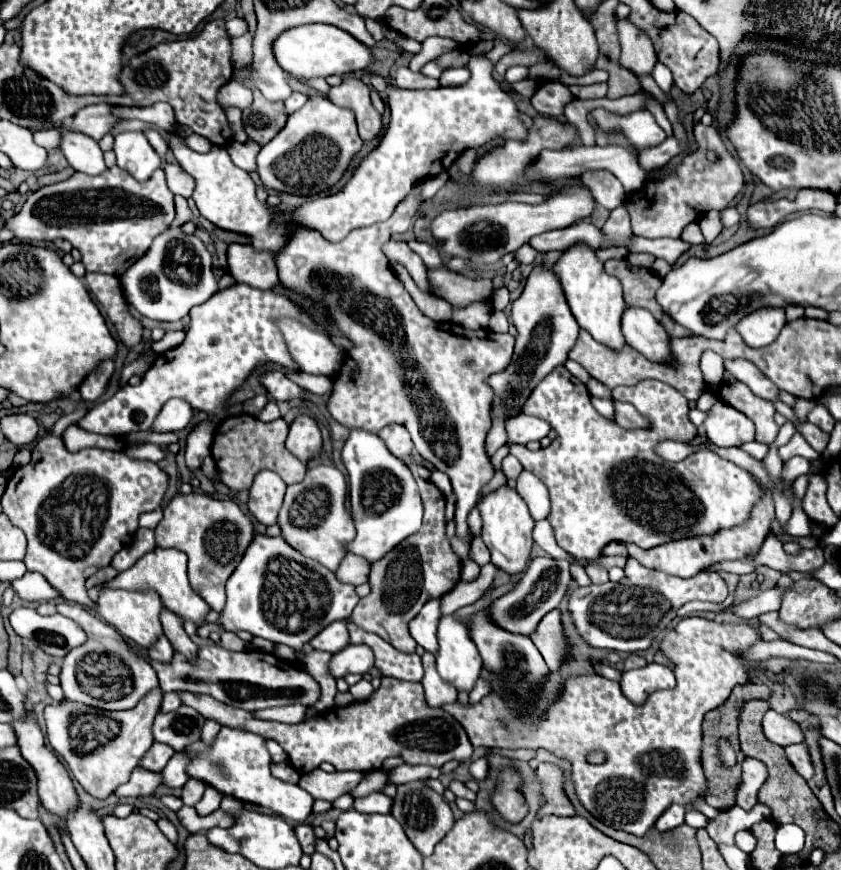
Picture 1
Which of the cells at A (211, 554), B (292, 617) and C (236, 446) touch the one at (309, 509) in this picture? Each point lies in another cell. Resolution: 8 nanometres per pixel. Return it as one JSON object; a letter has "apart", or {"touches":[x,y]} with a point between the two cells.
{"A":"apart","B":{"touches":[305,555]},"C":{"touches":[299,481]}}

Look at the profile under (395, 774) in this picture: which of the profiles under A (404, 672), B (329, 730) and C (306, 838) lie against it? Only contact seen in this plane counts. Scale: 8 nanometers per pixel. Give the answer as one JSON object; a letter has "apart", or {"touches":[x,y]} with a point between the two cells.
{"A":"apart","B":{"touches":[423,764]},"C":"apart"}

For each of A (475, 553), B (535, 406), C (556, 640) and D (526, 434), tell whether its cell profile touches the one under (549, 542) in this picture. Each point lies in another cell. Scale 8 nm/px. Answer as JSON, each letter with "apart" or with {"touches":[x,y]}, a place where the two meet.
{"A":"apart","B":{"touches":[557,543]},"C":"apart","D":"apart"}

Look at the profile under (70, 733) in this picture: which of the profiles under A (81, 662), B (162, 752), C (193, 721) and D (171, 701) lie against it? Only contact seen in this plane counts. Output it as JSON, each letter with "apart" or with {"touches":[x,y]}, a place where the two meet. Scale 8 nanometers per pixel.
{"A":{"touches":[111,710]},"B":{"touches":[144,754]},"C":{"touches":[152,726]},"D":{"touches":[161,701]}}

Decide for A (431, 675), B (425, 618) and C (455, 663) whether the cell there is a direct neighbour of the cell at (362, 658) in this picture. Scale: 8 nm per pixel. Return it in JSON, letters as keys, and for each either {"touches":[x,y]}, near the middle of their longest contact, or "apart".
{"A":"apart","B":"apart","C":"apart"}

